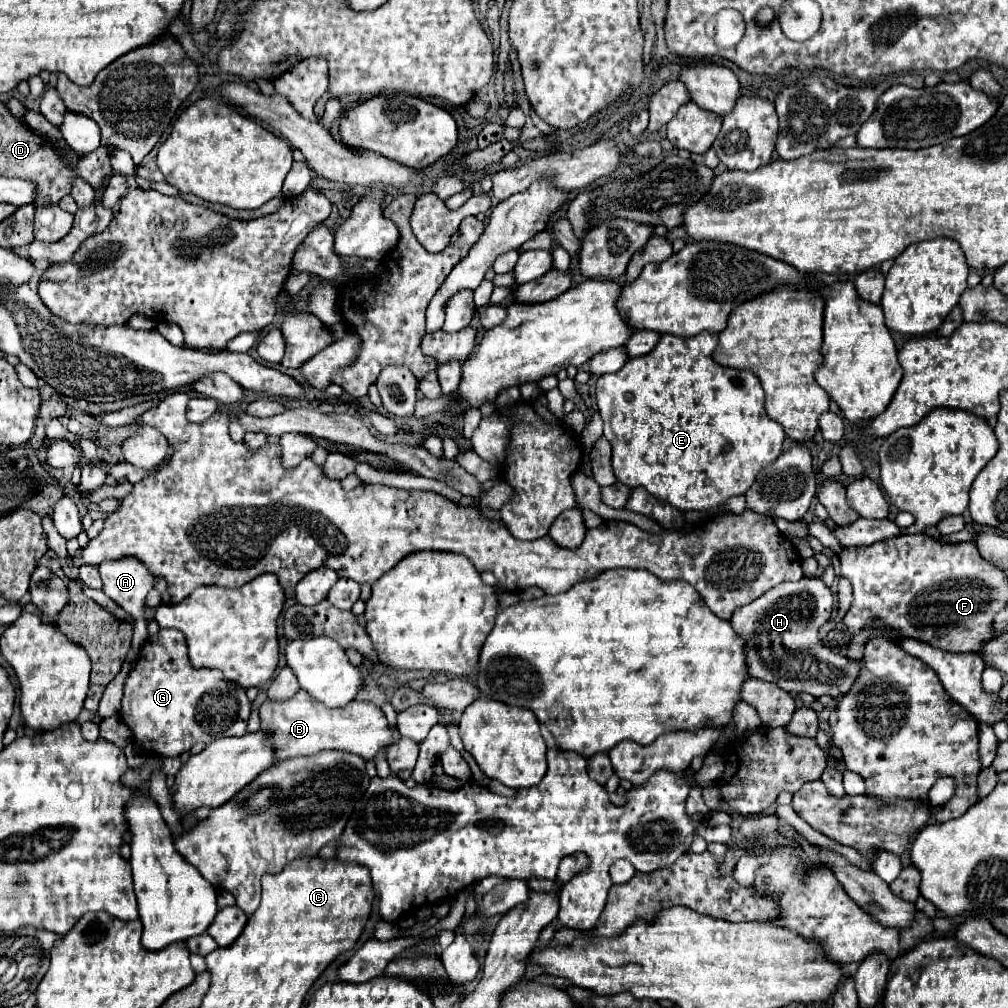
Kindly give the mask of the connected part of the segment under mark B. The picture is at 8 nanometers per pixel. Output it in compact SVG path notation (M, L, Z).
M297 692L291 700L263 700L259 704L261 730L271 734L271 748L279 760L293 756L313 756L323 750L345 750L371 760L381 748L401 740L397 728L389 726L385 714L373 702L353 700L343 708L327 708L307 692Z

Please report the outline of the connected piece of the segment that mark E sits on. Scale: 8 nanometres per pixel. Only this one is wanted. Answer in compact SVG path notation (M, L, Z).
M701 332L699 336L695 336L693 340L683 340L679 336L667 336L663 334L659 344L653 348L651 354L647 356L637 356L637 358L629 358L627 364L615 372L615 374L603 374L597 380L597 388L595 388L595 400L597 400L597 408L599 414L603 418L605 424L605 438L609 440L611 448L613 448L613 470L619 482L631 486L631 488L645 488L651 496L655 496L657 500L663 500L683 512L689 510L707 510L713 506L719 506L723 502L727 502L731 496L741 496L747 492L747 488L753 484L755 476L759 474L759 470L767 468L767 464L771 464L779 454L781 454L781 446L783 446L783 426L775 420L771 420L763 408L765 402L765 394L761 388L759 378L749 372L749 370L733 370L733 368L725 368L721 364L717 364L711 354L717 346L717 336L709 334L709 332Z

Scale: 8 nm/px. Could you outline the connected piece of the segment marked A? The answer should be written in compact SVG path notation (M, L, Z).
M133 558L99 564L99 574L105 596L137 620L143 618L143 600L153 588L155 576L151 576L151 572L147 572L147 568Z

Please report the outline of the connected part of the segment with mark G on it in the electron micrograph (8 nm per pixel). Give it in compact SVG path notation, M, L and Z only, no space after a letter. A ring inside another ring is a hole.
M159 628L155 636L149 636L141 648L141 656L125 682L125 694L121 702L121 718L131 728L135 742L145 750L145 754L157 754L163 758L181 756L191 750L193 744L223 738L223 736L243 736L247 732L251 704L245 696L245 688L235 682L225 680L223 672L217 668L195 668L189 662L187 642L179 630Z

